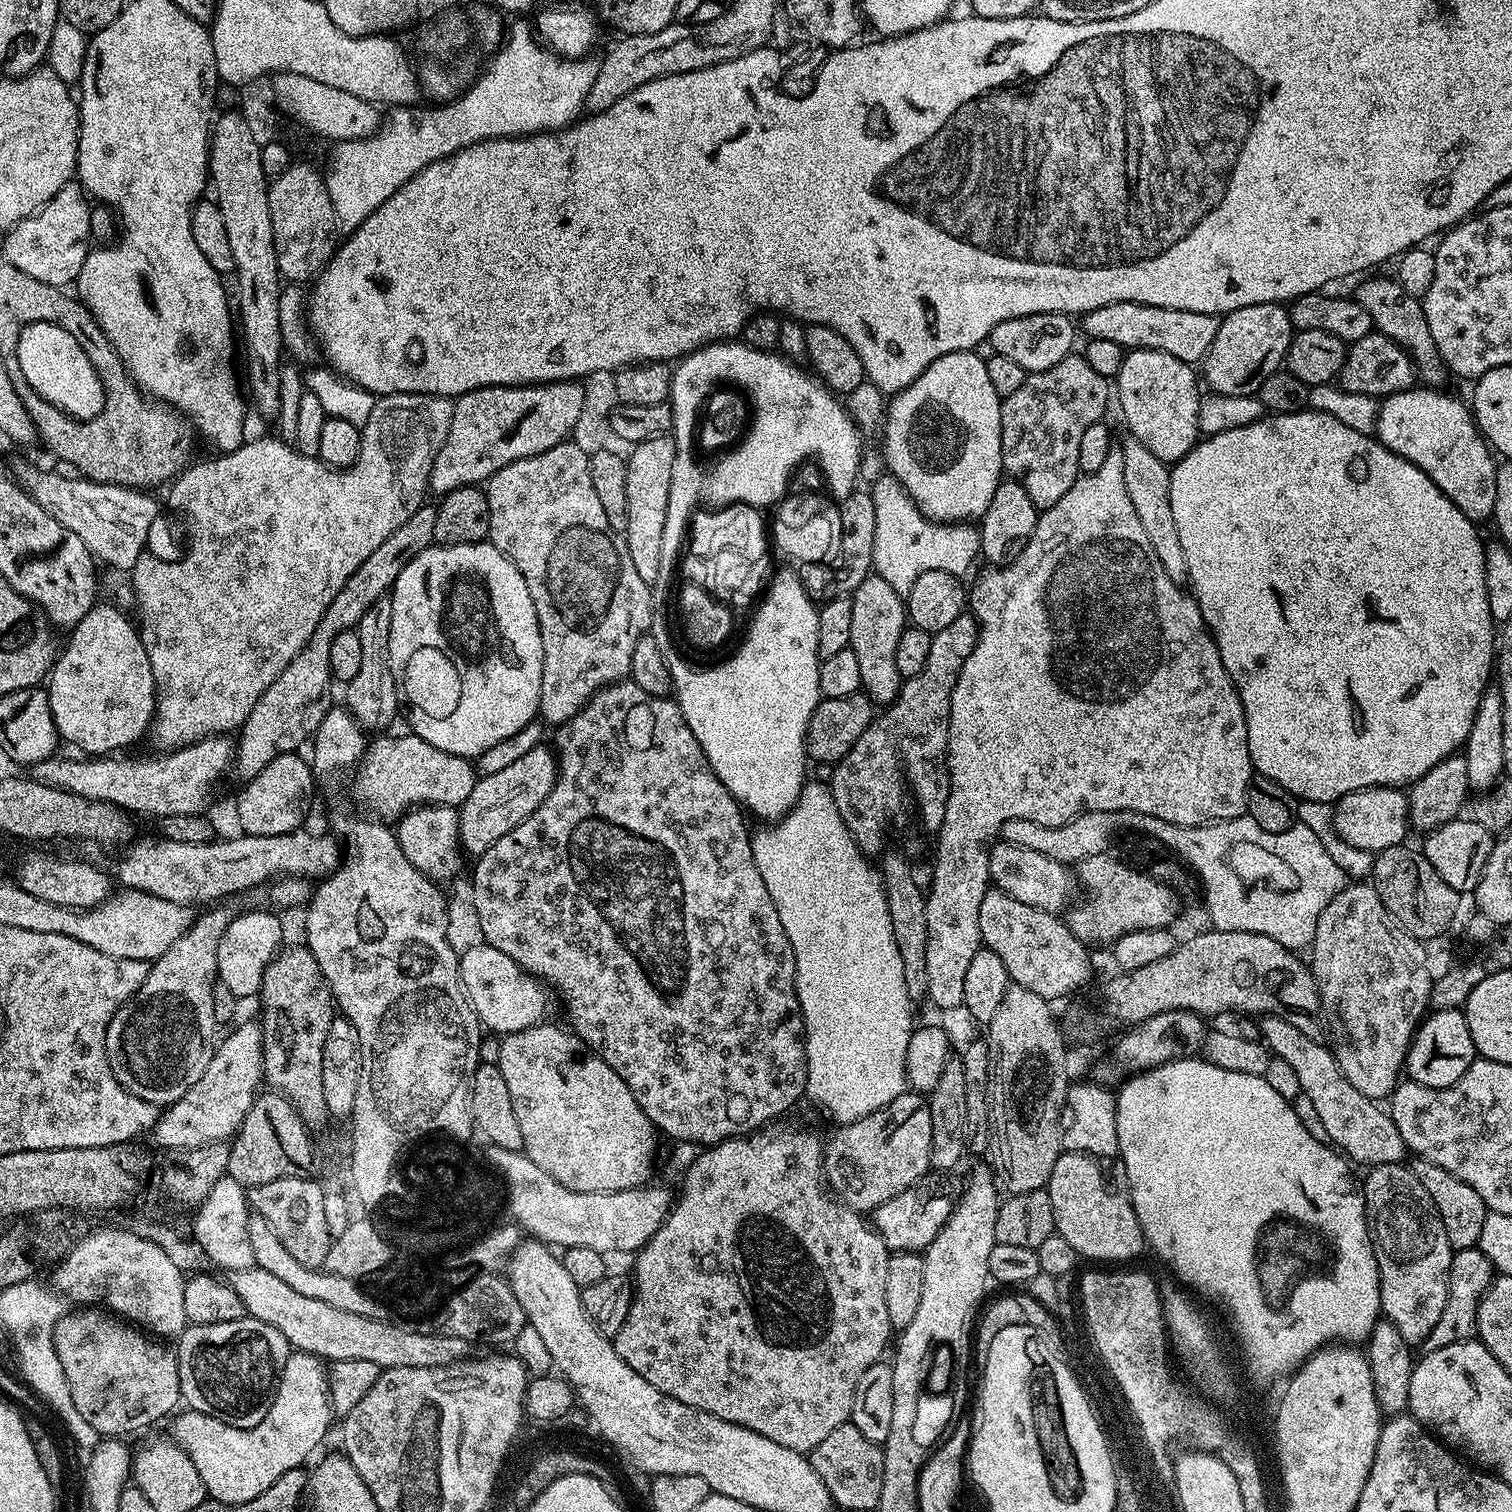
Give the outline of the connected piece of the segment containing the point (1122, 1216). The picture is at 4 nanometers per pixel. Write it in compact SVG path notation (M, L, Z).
M1061 1151L1058 1162L1054 1162L1054 1170L1050 1174L1046 1190L1050 1194L1050 1206L1054 1206L1054 1222L1056 1232L1074 1246L1081 1257L1089 1256L1092 1260L1132 1260L1140 1251L1145 1251L1144 1231L1140 1228L1138 1218L1134 1214L1132 1197L1125 1185L1111 1180L1104 1173L1099 1159L1086 1156L1082 1152Z

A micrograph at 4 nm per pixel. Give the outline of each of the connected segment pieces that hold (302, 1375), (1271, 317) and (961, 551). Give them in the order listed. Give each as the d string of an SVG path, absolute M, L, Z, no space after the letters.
M293 1351L276 1385L276 1397L272 1399L270 1410L266 1410L266 1418L262 1418L258 1426L239 1428L230 1426L210 1414L184 1410L171 1421L173 1424L170 1436L182 1450L186 1450L186 1454L197 1467L198 1474L202 1474L205 1493L215 1503L241 1504L258 1498L258 1494L274 1486L274 1482L278 1482L278 1478L282 1478L286 1470L301 1467L305 1463L303 1460L323 1442L332 1420L334 1421L334 1413L332 1398L328 1394L328 1373L325 1361L318 1356L312 1356L309 1352Z
M1283 303L1242 306L1227 313L1221 319L1218 334L1214 334L1214 342L1202 361L1203 383L1208 383L1207 387L1218 394L1257 395L1262 382L1266 382L1270 374L1281 371L1293 335L1292 318Z
M881 475L871 493L876 507L872 566L875 575L886 578L896 592L907 594L926 570L964 574L972 559L980 556L980 533L971 523L942 524L929 520L892 475Z

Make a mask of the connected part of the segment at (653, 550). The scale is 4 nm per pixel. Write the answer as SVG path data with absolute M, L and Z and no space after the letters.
M671 435L655 436L646 442L635 445L631 449L632 453L627 453L626 463L626 498L628 499L628 509L626 518L628 523L623 525L622 535L628 542L630 559L634 562L634 570L650 586L655 585L660 569L660 559L662 558L662 530L666 530L666 510L668 509L668 491L672 481L672 467L674 466L674 454L676 453L676 442Z

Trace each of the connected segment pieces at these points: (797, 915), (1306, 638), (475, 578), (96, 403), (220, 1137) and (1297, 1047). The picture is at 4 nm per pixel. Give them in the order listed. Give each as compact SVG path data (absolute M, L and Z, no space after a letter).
M817 782L805 783L796 805L779 822L752 836L752 853L794 950L796 993L804 1015L808 1059L807 1099L832 1112L841 1125L866 1118L908 1088L906 1046L910 1046L914 1031L914 1004L907 994L881 873L872 869L873 861L860 851L842 822L831 787Z
M1305 410L1305 411L1302 411L1302 412L1281 412L1281 413L1279 413L1279 414L1268 414L1268 415L1265 415L1265 416L1264 416L1264 417L1263 417L1263 418L1262 418L1262 419L1260 419L1260 420L1259 420L1259 421L1258 421L1258 422L1254 422L1254 423L1253 423L1253 424L1251 424L1251 425L1250 425L1250 426L1238 426L1238 428L1237 428L1237 429L1236 429L1236 430L1222 430L1222 434L1214 434L1214 435L1213 435L1213 436L1204 436L1204 437L1203 437L1203 439L1201 439L1201 440L1200 440L1200 441L1199 441L1199 442L1198 442L1198 443L1196 443L1196 445L1194 445L1194 447L1192 447L1192 448L1191 448L1191 449L1190 449L1190 451L1189 451L1189 452L1188 452L1188 453L1187 453L1187 454L1185 454L1185 456L1184 456L1184 457L1182 457L1182 459L1180 459L1180 461L1179 461L1179 462L1178 462L1178 463L1177 463L1177 464L1174 464L1174 465L1171 465L1171 468L1170 468L1170 511L1171 511L1171 512L1172 512L1172 513L1174 513L1174 527L1176 527L1176 529L1177 529L1177 530L1178 530L1178 538L1179 538L1179 540L1181 540L1181 542L1182 542L1182 550L1183 550L1183 551L1184 551L1184 553L1186 553L1186 566L1187 566L1187 567L1188 567L1188 579L1187 579L1187 583L1188 583L1188 584L1189 584L1189 585L1191 585L1191 584L1192 584L1192 588L1191 588L1191 587L1190 587L1190 592L1191 592L1191 595L1193 595L1193 596L1195 596L1195 597L1196 597L1196 604L1197 604L1197 605L1198 605L1198 607L1199 607L1199 608L1200 608L1200 613L1201 613L1201 614L1202 614L1202 618L1203 618L1203 619L1204 619L1204 627L1205 627L1205 628L1207 628L1207 629L1208 629L1208 631L1209 631L1209 632L1211 632L1211 634L1212 634L1212 636L1213 636L1213 638L1214 638L1214 639L1215 639L1215 640L1216 640L1216 645L1217 645L1217 646L1218 646L1218 654L1222 654L1222 666L1226 666L1226 674L1230 674L1230 678L1231 678L1231 679L1232 679L1232 681L1233 681L1233 682L1234 682L1234 686L1235 686L1235 687L1236 687L1236 689L1237 689L1237 690L1238 690L1238 694L1239 694L1239 695L1240 695L1240 701L1241 701L1241 702L1242 702L1242 710L1243 710L1243 711L1244 711L1244 717L1245 717L1245 718L1246 718L1246 738L1247 738L1247 739L1248 739L1248 749L1249 749L1249 750L1250 750L1250 758L1251 758L1251 759L1252 759L1252 766L1253 766L1253 769L1255 769L1255 771L1256 771L1256 772L1257 772L1257 773L1259 773L1259 775L1262 775L1262 776L1265 776L1265 777L1266 777L1266 778L1270 778L1270 779L1271 779L1271 780L1273 780L1273 781L1274 781L1274 782L1278 782L1278 783L1279 783L1279 784L1280 784L1280 785L1281 785L1281 786L1283 786L1283 788L1284 788L1284 789L1285 789L1285 790L1287 790L1287 791L1288 791L1288 792L1290 792L1290 793L1292 793L1292 795L1293 795L1293 796L1295 796L1295 797L1297 797L1297 798L1299 798L1299 799L1300 799L1300 800L1301 800L1301 801L1307 801L1307 800L1319 800L1319 801L1325 801L1325 802L1335 802L1335 801L1337 801L1337 800L1339 800L1339 799L1340 799L1340 797L1342 797L1342 796L1345 796L1345 795L1346 795L1346 794L1350 794L1350 793L1351 793L1351 792L1356 792L1356 791L1357 791L1357 790L1359 790L1359 789L1360 789L1360 788L1400 788L1400 787L1401 787L1401 786L1411 786L1411 785L1413 785L1413 784L1415 784L1415 783L1416 783L1416 780L1417 780L1417 779L1418 779L1418 778L1422 778L1422 774L1426 774L1426 770L1430 770L1430 769L1431 769L1431 768L1433 768L1433 767L1434 767L1434 766L1438 766L1438 762L1442 762L1442 761L1443 761L1443 760L1444 760L1444 759L1445 759L1445 758L1446 758L1446 757L1448 757L1448 756L1454 756L1454 755L1457 755L1457 753L1459 753L1459 752L1460 752L1460 751L1461 751L1461 749L1463 749L1463 746L1464 746L1464 743L1465 743L1465 742L1466 742L1466 738L1467 738L1467 737L1468 737L1468 735L1469 735L1469 734L1470 734L1470 726L1474 726L1474 714L1475 714L1475 713L1476 713L1476 711L1477 711L1477 710L1478 710L1478 702L1479 702L1479 701L1480 701L1480 699L1481 699L1481 698L1482 698L1482 694L1483 694L1483 693L1484 693L1484 689L1485 689L1485 688L1487 688L1487 687L1489 687L1489 684L1490 684L1490 681L1491 681L1491 680L1488 680L1488 679L1490 679L1490 678L1491 678L1491 679L1493 679L1493 676L1494 676L1494 649L1495 649L1495 648L1496 648L1496 647L1497 647L1497 644L1498 644L1498 636L1497 636L1497 633L1496 633L1496 632L1495 632L1495 631L1494 631L1494 628L1493 628L1493 632L1492 632L1492 627L1494 627L1494 621L1493 621L1493 618L1492 618L1492 615L1491 615L1491 614L1490 614L1490 602L1486 602L1486 570L1485 570L1485 569L1484 569L1484 549L1485 549L1485 547L1486 547L1486 544L1485 544L1485 541L1483 541L1483 542L1482 542L1482 541L1480 541L1480 536L1479 536L1479 534L1478 534L1478 533L1476 533L1476 528L1477 528L1477 525L1476 525L1476 524L1475 524L1475 523L1474 523L1474 521L1472 521L1472 520L1471 520L1471 519L1470 519L1470 518L1466 518L1466 514L1462 514L1462 510L1458 510L1458 506L1454 506L1454 502L1450 502L1450 498L1446 498L1446 494L1442 494L1442 490L1438 490L1438 486L1434 486L1434 482L1430 482L1430 478L1426 478L1426 474L1422 474L1422 470L1418 470L1418 466L1414 466L1414 465L1413 465L1413 464L1412 464L1412 463L1411 463L1411 462L1410 462L1410 461L1409 461L1409 460L1407 460L1407 459L1406 459L1406 458L1402 458L1402 457L1401 457L1401 456L1399 456L1399 455L1398 455L1398 454L1394 454L1394 453L1393 453L1393 452L1391 452L1391 451L1390 451L1390 450L1389 450L1389 449L1388 449L1388 447L1386 447L1386 446L1385 446L1385 444L1381 444L1381 443L1380 443L1380 441L1379 441L1379 440L1377 440L1377 439L1376 439L1376 437L1375 437L1375 435L1372 435L1372 434L1369 434L1369 433L1367 433L1367 432L1359 432L1359 431L1358 431L1358 430L1350 430L1350 426L1345 426L1345 424L1344 424L1344 423L1343 423L1343 422L1338 422L1338 418L1330 418L1330 414L1322 414L1322 413L1321 413L1321 412L1313 412L1313 411L1311 411L1311 410Z
M481 542L481 543L479 543L479 544L436 544L436 545L435 545L435 546L429 546L429 547L428 547L428 548L426 548L426 549L424 549L424 550L422 550L422 551L421 551L421 552L420 552L420 553L418 553L418 555L417 555L417 556L416 556L416 557L414 557L414 558L413 558L413 560L412 560L412 561L411 561L411 562L409 562L409 564L408 564L408 565L406 565L406 566L405 566L405 569L404 569L404 570L402 570L402 572L401 572L401 573L400 573L400 574L398 574L398 578L397 578L397 580L396 580L396 581L395 581L395 582L393 582L393 584L392 584L392 586L391 586L391 589L390 589L390 599L391 599L391 601L392 601L392 617L391 617L391 618L390 618L390 662L391 662L391 663L392 663L392 670L393 670L393 672L395 672L395 674L396 674L396 679L397 679L397 681L398 681L398 687L399 687L399 690L400 690L400 694L401 694L401 697L402 697L402 700L403 700L403 703L404 703L404 704L405 704L405 705L406 705L406 712L407 712L407 708L408 708L408 724L409 724L409 726L410 726L410 727L412 727L412 728L409 728L409 729L411 729L411 731L412 731L412 732L413 732L413 733L415 733L415 735L417 735L417 736L421 736L421 737L422 737L422 739L423 739L423 740L425 740L425 741L426 741L426 742L430 742L430 746L438 746L438 750L446 750L446 751L447 751L447 752L453 752L453 754L455 754L455 755L456 755L456 756L466 756L466 757L469 757L469 758L472 758L472 757L475 757L475 756L476 756L476 755L477 755L477 754L479 754L479 753L481 753L481 752L485 752L485 751L486 751L486 750L490 750L490 746L498 746L498 742L503 742L503 740L505 740L505 739L506 739L506 738L510 738L510 734L518 734L518 730L522 730L522 729L523 729L523 728L524 728L524 727L526 727L526 726L527 726L527 724L530 724L530 723L533 723L533 721L535 721L535 720L536 720L536 719L537 719L537 716L538 716L538 713L539 713L539 711L540 711L540 695L541 695L541 694L542 694L542 662L543 662L543 661L544 661L544 651L543 651L543 650L542 650L542 634L541 634L541 633L540 633L540 627L539 627L539 626L538 626L538 614L537 614L537 613L536 613L536 611L535 611L535 610L534 610L534 598L530 598L530 590L529 590L529 589L528 589L528 587L527 587L527 586L526 586L526 578L522 578L522 574L521 574L521 573L520 573L520 571L518 571L518 570L517 570L517 569L516 569L516 567L515 567L515 566L514 566L514 562L510 562L510 558L509 558L509 557L508 557L508 556L501 556L501 555L500 555L500 552L499 552L499 550L498 550L498 549L497 549L497 548L496 548L496 547L495 547L495 546L493 546L493 544L492 544L492 543L491 543L491 542Z
M31 324L23 327L15 355L19 375L28 378L28 384L32 388L30 390L35 395L50 401L53 407L81 422L92 420L100 413L102 389L97 372L77 339L57 324Z
M248 1020L228 1037L221 1039L210 1058L210 1066L202 1070L202 1078L174 1103L161 1111L154 1137L160 1148L187 1150L210 1143L227 1141L235 1136L264 1080L264 1030L259 1023Z
M1265 1016L1259 1021L1263 1043L1267 1044L1268 1051L1273 1057L1286 1061L1294 1070L1298 1078L1301 1093L1310 1098L1318 1113L1327 1139L1349 1161L1375 1166L1377 1164L1398 1164L1406 1156L1404 1139L1398 1134L1398 1126L1387 1111L1384 1112L1377 1101L1366 1098L1354 1087L1346 1082L1346 1074L1338 1066L1336 1057L1332 1055L1329 1045L1319 1044L1316 1036L1307 1036L1298 1030L1298 1026L1290 1026L1286 1018Z

